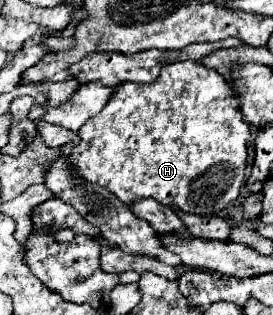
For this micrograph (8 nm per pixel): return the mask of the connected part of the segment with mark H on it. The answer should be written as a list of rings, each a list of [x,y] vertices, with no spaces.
[[[192,60],[162,66],[160,76],[150,84],[118,84],[108,106],[90,118],[78,136],[80,144],[72,148],[72,164],[86,180],[108,188],[124,204],[152,196],[160,204],[178,206],[182,212],[212,216],[230,206],[244,184],[250,128],[240,112],[240,94],[232,90],[220,72]]]

